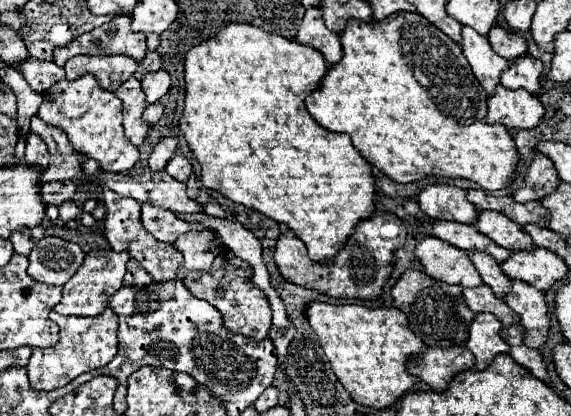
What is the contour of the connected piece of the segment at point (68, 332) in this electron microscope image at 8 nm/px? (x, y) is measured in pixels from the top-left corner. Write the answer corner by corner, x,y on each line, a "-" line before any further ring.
109,307
95,317
59,315
51,311
49,319
59,325
61,339
55,347
33,349
29,363
27,363
27,375
29,375
29,383
33,389
51,391
57,387
65,387
77,375
105,367
107,363
113,361
117,353
117,315

